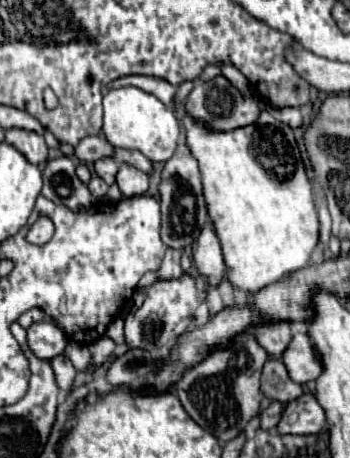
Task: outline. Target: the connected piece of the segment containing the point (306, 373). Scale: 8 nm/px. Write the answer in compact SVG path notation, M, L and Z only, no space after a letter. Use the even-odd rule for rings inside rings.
M294 334L290 348L286 348L282 356L282 362L286 364L290 378L298 380L298 384L316 380L324 370L324 364L316 354L308 334Z

